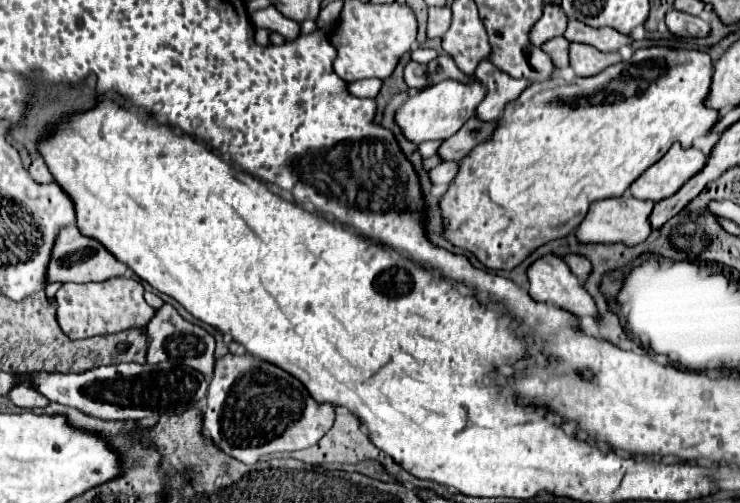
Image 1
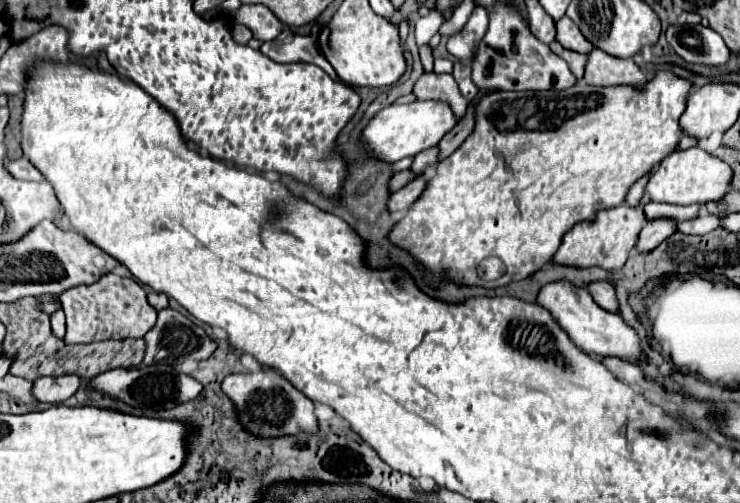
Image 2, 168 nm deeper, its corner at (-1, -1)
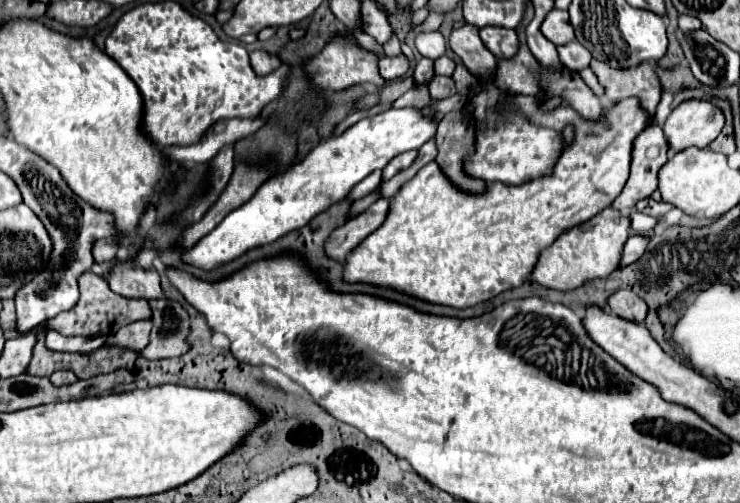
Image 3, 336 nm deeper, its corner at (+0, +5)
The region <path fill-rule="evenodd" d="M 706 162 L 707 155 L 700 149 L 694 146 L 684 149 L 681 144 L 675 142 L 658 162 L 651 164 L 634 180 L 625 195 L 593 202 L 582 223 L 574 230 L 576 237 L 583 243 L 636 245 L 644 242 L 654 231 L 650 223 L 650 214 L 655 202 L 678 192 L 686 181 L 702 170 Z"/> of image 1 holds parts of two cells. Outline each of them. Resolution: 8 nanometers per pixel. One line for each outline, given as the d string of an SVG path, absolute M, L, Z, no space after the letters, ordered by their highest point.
M675 142L658 162L651 164L634 180L627 194L638 200L659 202L678 192L686 181L702 170L706 162L707 155L700 149L694 146L684 149Z
M627 193L620 197L595 201L589 206L582 223L574 230L576 237L583 243L636 245L644 242L654 231L650 223L650 214L654 205L655 202L638 200Z

